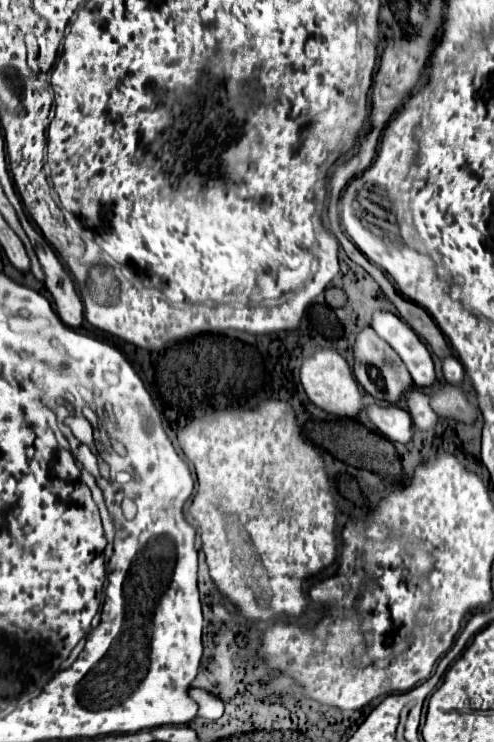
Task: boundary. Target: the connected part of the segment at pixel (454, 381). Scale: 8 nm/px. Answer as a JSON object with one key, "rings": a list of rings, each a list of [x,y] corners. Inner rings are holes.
{"rings":[[[449,356],[443,360],[443,374],[451,386],[461,386],[463,376],[465,376],[465,368],[455,356]]]}

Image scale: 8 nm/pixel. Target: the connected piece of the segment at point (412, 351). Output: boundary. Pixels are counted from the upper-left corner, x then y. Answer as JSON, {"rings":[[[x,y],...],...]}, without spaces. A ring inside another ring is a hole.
{"rings":[[[375,312],[371,328],[401,356],[407,370],[413,376],[415,386],[429,388],[435,382],[435,366],[427,346],[419,340],[419,336],[403,322],[399,316],[391,312]]]}

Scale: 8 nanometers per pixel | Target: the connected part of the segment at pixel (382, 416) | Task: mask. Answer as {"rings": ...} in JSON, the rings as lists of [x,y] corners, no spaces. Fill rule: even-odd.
{"rings":[[[369,406],[367,414],[369,414],[369,420],[377,426],[377,430],[381,430],[389,440],[401,442],[401,444],[411,442],[413,420],[407,410],[399,406],[387,406],[387,408]]]}

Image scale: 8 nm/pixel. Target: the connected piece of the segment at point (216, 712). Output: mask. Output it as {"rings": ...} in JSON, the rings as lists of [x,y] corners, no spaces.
{"rings":[[[191,688],[191,698],[197,700],[201,718],[217,720],[223,716],[223,702],[217,696],[213,696],[211,692],[201,690],[201,688]]]}

